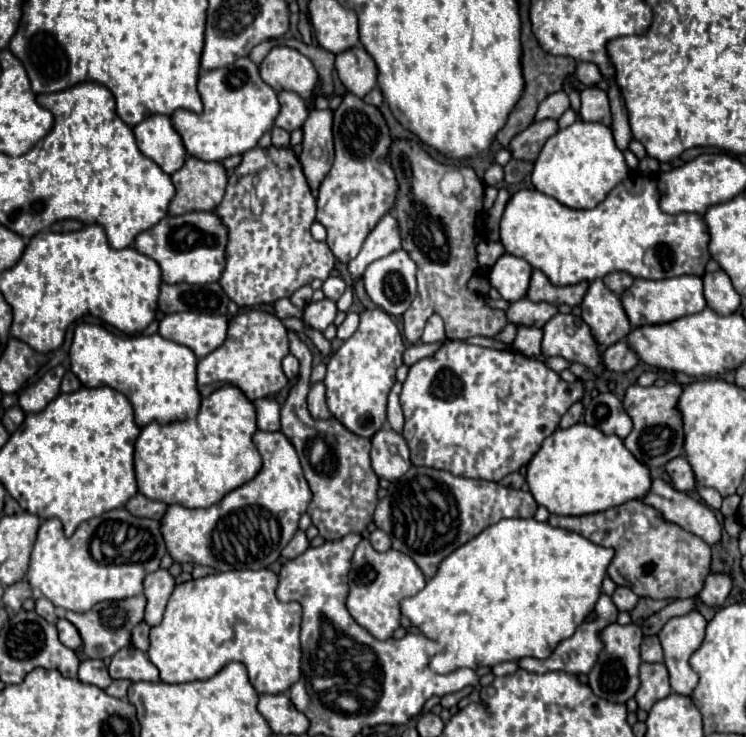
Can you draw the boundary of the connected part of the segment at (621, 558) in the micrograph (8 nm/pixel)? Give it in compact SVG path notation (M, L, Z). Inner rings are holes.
M640 500L624 502L616 508L608 508L604 512L586 514L586 516L558 516L552 514L548 518L550 526L572 530L590 542L606 548L614 548L616 556L608 566L608 576L618 586L632 588L638 596L648 596L654 600L666 600L666 598L694 598L700 594L704 580L710 572L710 546L696 538L696 534L666 522L660 512L646 506ZM642 512L648 516L652 528L638 536L630 530L630 518L632 514Z

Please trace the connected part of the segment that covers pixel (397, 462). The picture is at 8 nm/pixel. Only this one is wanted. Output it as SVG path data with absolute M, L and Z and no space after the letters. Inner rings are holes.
M380 428L372 438L372 468L378 474L378 478L384 480L396 480L402 474L408 472L410 468L410 456L408 456L408 446L398 434L398 446L396 446L396 434L390 428Z

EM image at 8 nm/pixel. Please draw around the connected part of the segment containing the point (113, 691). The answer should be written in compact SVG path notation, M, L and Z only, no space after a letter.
M114 680L104 692L106 694L110 694L110 696L114 696L114 698L120 698L120 700L126 700L126 690L128 690L128 686L130 686L132 682L130 680Z

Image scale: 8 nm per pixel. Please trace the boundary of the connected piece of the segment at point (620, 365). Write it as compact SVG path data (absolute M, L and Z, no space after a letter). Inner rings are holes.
M620 340L620 342L606 348L602 362L604 362L604 368L610 372L628 372L636 366L638 358L634 352L630 352L628 344L624 340Z

